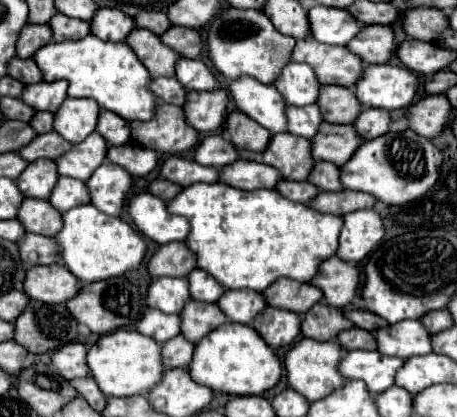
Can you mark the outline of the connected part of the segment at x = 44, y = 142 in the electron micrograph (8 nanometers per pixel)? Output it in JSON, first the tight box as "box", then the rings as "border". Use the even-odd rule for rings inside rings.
{"box":[19,132,73,162],"border":[[[55,132],[37,134],[37,138],[33,142],[29,142],[29,146],[25,146],[25,150],[19,150],[19,156],[25,158],[27,162],[35,162],[39,158],[51,158],[51,160],[55,160],[57,156],[65,154],[71,146],[73,144],[69,144],[67,140],[63,140]]]}

